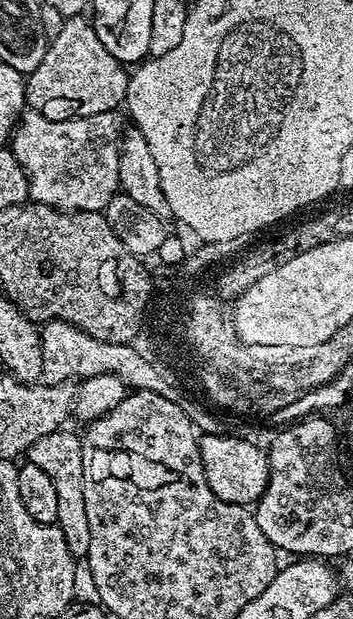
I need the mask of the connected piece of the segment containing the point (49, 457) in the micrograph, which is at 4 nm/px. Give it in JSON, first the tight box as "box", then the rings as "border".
{"box":[25,428,89,560],"border":[[[65,428],[45,435],[26,450],[25,458],[51,481],[55,489],[57,516],[55,522],[63,533],[71,557],[79,560],[89,548],[89,522],[85,516],[85,480],[83,479],[83,443],[77,433],[69,434]]]}

